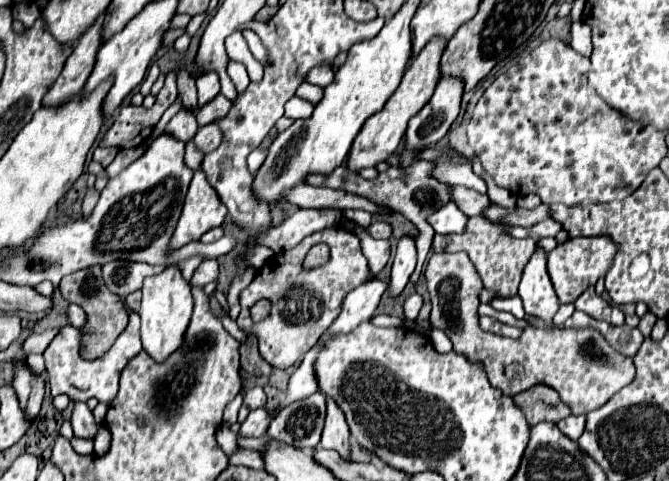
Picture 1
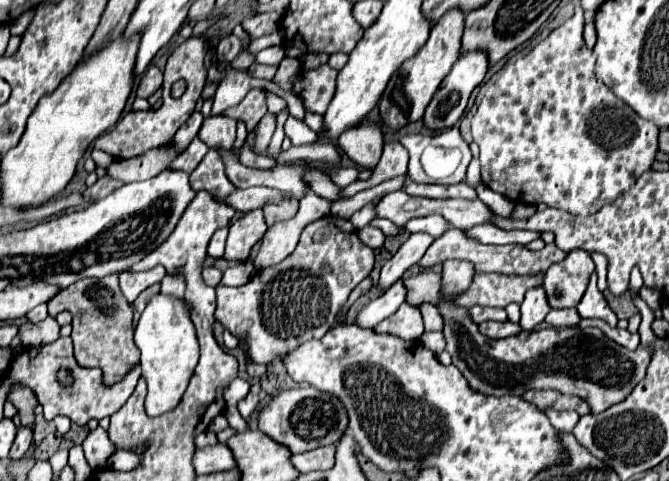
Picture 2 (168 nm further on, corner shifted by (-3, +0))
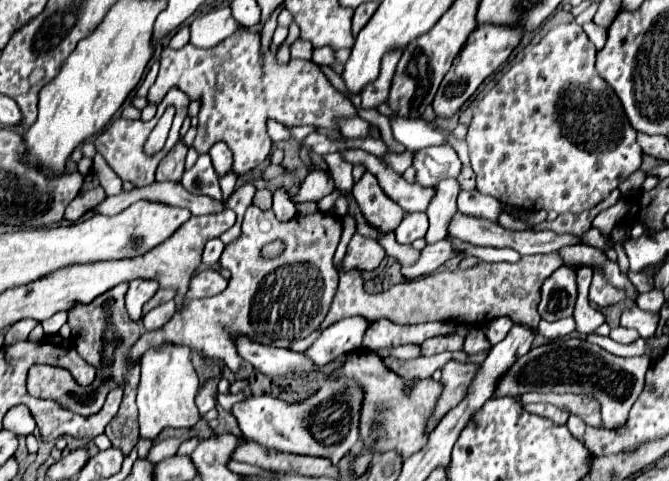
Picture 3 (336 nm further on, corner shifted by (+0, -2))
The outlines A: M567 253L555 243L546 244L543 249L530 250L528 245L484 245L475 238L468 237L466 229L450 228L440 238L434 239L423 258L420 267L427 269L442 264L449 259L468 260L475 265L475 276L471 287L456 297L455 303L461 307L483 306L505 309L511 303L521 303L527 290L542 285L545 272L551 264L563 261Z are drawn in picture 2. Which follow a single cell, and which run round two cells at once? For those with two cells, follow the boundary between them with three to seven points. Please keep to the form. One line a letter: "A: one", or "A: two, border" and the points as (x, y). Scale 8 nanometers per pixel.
A: two, border (476, 274), (495, 272), (515, 275), (535, 275), (540, 273), (543, 275)

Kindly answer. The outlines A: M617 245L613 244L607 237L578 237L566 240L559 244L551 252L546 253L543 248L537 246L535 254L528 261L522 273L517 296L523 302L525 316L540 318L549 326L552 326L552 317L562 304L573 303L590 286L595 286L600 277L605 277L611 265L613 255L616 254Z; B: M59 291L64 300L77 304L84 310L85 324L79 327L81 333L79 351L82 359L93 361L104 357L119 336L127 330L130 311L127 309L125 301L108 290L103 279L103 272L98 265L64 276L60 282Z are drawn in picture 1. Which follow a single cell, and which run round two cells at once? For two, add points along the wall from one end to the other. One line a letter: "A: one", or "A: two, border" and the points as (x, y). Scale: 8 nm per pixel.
A: two, border (547, 253), (547, 276), (560, 305)
B: one

